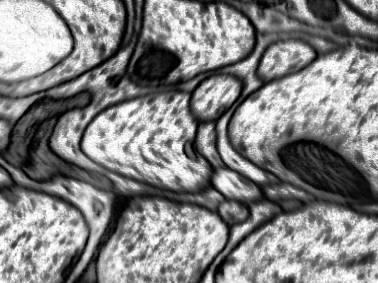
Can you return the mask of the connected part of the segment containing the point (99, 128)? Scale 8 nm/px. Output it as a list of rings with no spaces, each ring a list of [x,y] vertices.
[[[170,90],[170,92],[132,98],[112,108],[106,108],[84,130],[82,148],[90,160],[98,162],[100,166],[120,176],[134,178],[138,182],[146,182],[150,186],[172,190],[172,192],[200,192],[210,186],[212,166],[198,152],[196,156],[188,154],[188,144],[194,144],[196,138],[196,128],[198,128],[198,120],[190,112],[190,94],[180,90]]]

